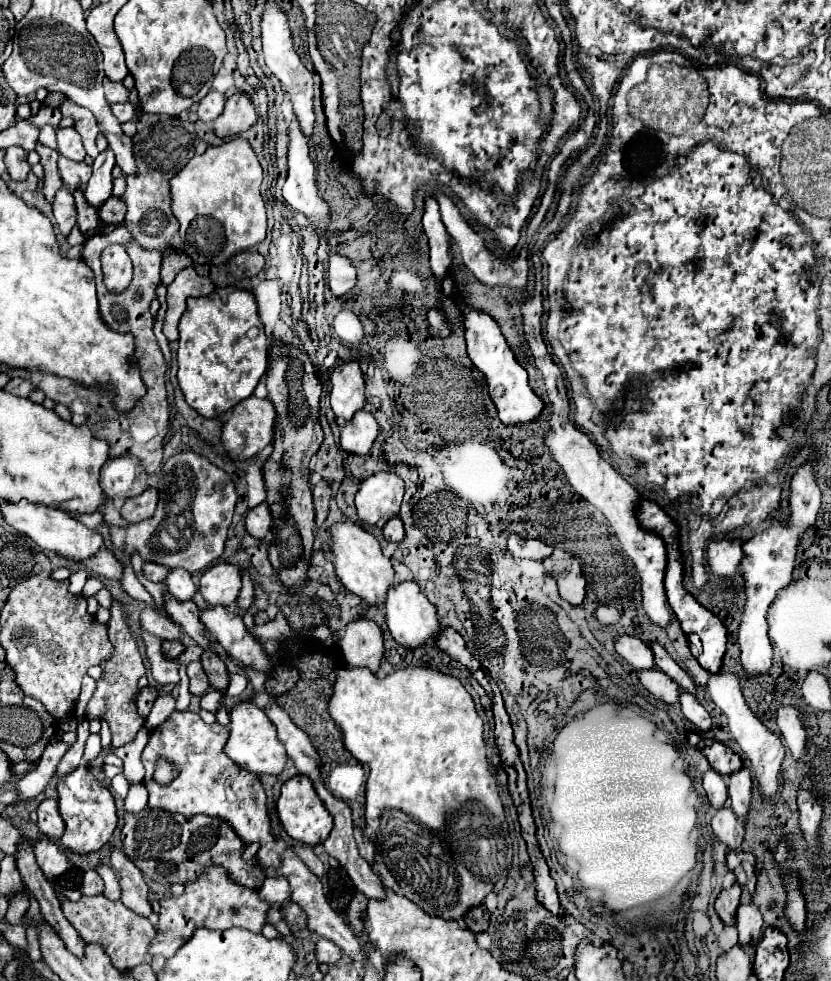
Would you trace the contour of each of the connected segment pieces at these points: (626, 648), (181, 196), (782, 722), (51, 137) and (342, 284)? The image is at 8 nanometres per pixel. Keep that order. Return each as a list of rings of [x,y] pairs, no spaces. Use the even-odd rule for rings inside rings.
[[[624,635],[616,641],[616,653],[630,663],[636,671],[648,671],[654,667],[654,653],[648,643],[640,641],[638,637]]]
[[[236,137],[218,147],[208,147],[202,155],[196,155],[188,161],[188,167],[172,177],[172,213],[180,223],[180,237],[184,241],[184,253],[198,265],[222,265],[232,255],[256,247],[266,237],[266,205],[260,195],[262,167],[254,155],[250,143],[242,137]]]
[[[780,707],[778,709],[778,729],[782,731],[784,743],[790,749],[790,753],[796,759],[800,759],[804,755],[806,731],[804,731],[804,725],[800,723],[798,711],[794,707]]]
[[[44,125],[44,127],[40,129],[38,141],[40,141],[42,145],[46,145],[46,147],[54,147],[54,149],[56,149],[56,131],[54,131],[54,127],[52,127],[52,125]]]
[[[330,251],[328,255],[328,273],[330,273],[330,289],[336,293],[336,289],[350,289],[352,287],[352,275],[356,273],[350,259]]]

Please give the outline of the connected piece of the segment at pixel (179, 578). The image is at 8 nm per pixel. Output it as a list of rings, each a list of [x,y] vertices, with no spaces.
[[[172,569],[164,583],[168,585],[168,591],[176,601],[190,601],[196,595],[196,585],[190,573],[184,569]]]

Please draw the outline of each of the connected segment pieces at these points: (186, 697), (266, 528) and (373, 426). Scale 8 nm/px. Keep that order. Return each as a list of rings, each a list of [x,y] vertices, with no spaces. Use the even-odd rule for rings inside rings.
[[[177,660],[179,665],[179,674],[180,674],[180,695],[176,699],[176,709],[178,711],[184,711],[190,703],[190,691],[189,691],[189,680],[186,674],[186,665]]]
[[[260,503],[258,507],[248,511],[246,517],[246,531],[256,537],[256,539],[264,539],[272,529],[272,513],[268,509],[268,503]]]
[[[360,409],[340,429],[340,447],[354,455],[366,455],[378,435],[378,423],[372,413]]]

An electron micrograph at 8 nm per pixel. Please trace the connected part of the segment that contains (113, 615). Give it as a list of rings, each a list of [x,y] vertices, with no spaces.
[[[114,599],[112,607],[110,607],[108,637],[110,637],[110,643],[116,647],[116,653],[108,663],[100,665],[104,669],[104,677],[98,681],[98,687],[96,687],[92,699],[88,701],[88,707],[86,707],[88,719],[106,719],[108,721],[112,737],[114,737],[114,747],[130,743],[144,725],[144,719],[138,715],[136,705],[132,703],[132,697],[138,689],[138,679],[144,675],[146,669],[142,663],[142,655],[140,655],[140,647],[136,643],[136,637],[132,635],[124,615],[128,615],[124,605]]]

